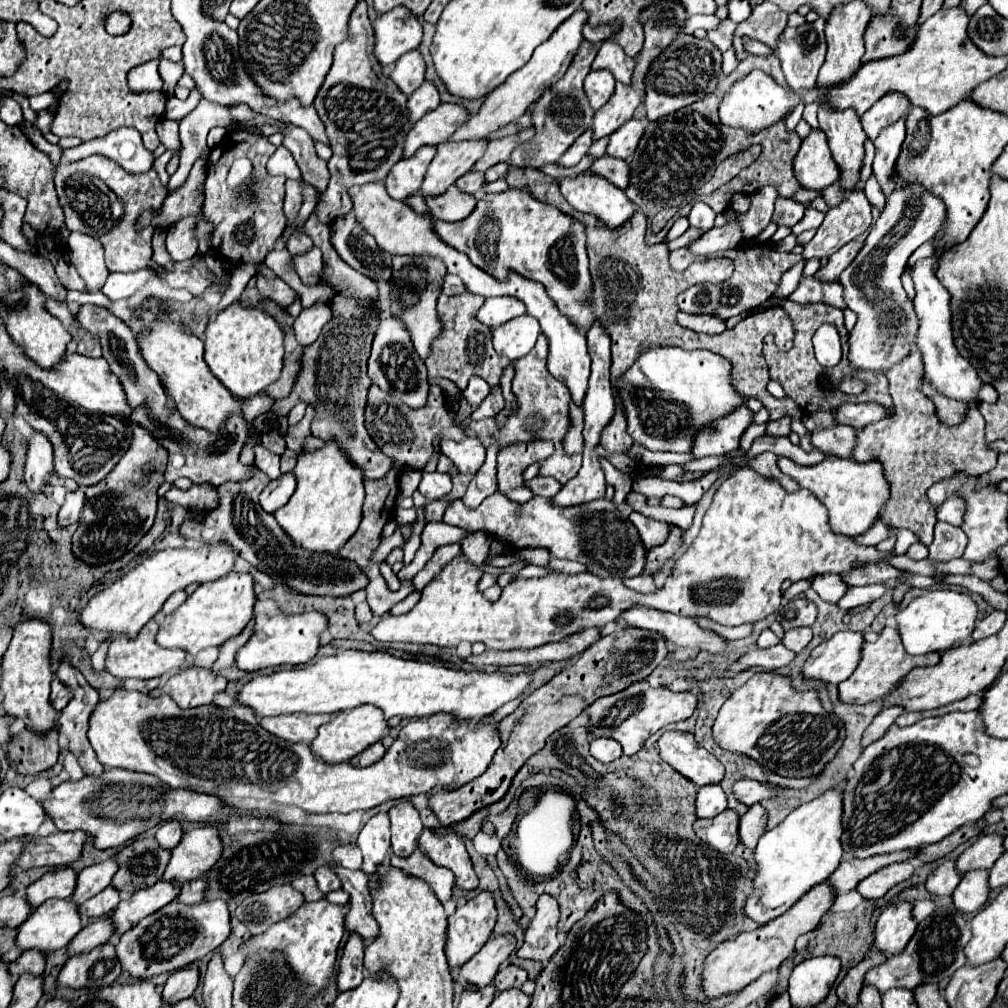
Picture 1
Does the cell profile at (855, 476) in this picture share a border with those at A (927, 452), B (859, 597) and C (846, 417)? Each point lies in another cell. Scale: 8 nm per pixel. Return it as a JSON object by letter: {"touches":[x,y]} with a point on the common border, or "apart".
{"A":{"touches":[886,477]},"B":"apart","C":"apart"}

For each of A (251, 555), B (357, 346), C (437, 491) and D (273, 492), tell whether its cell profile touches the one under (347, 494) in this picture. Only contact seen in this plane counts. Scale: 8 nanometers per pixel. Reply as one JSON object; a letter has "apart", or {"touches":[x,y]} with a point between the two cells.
{"A":{"touches":[297,542]},"B":{"touches":[347,454]},"C":"apart","D":{"touches":[293,491]}}

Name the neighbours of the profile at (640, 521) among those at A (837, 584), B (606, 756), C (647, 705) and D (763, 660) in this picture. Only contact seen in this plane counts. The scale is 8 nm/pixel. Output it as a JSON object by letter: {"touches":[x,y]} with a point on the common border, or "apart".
{"A":"apart","B":"apart","C":"apart","D":"apart"}

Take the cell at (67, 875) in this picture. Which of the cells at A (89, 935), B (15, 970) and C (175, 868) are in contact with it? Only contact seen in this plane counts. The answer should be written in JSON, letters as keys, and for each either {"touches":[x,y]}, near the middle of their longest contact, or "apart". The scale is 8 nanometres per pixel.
{"A":"apart","B":"apart","C":"apart"}

